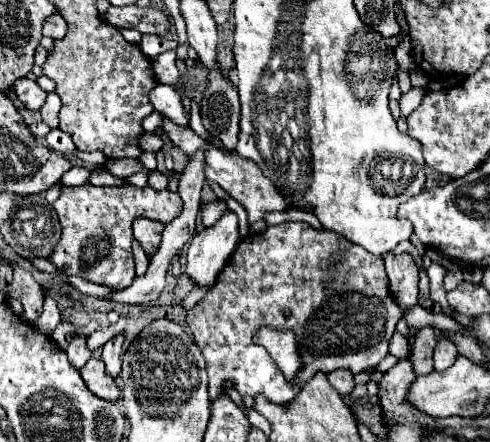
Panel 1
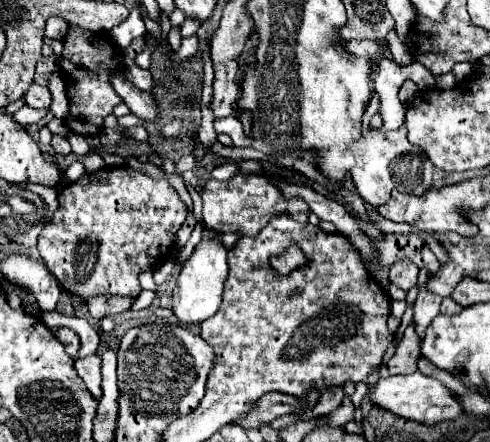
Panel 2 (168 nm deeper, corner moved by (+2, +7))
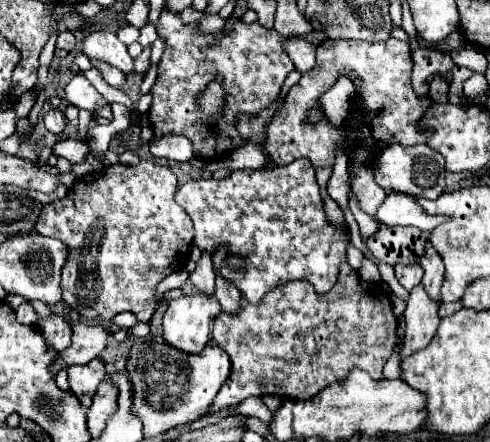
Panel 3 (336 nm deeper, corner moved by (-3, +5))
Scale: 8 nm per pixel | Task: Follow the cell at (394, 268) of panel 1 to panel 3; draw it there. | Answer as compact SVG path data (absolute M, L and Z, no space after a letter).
M397 265L395 267L395 277L407 291L411 291L413 287L417 287L421 283L423 269L419 265Z

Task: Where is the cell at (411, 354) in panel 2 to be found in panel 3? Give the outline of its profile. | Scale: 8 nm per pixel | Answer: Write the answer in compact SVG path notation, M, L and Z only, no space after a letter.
M417 285L409 295L411 297L409 297L409 303L405 309L407 329L405 329L405 339L403 339L403 351L399 355L401 363L413 351L419 351L429 345L429 341L433 339L433 335L439 327L439 321L441 321L437 315L439 305L429 299L429 295L425 293L425 289L421 285Z

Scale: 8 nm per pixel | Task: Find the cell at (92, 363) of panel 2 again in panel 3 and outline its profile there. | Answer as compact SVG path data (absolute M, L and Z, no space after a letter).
M101 359L69 367L69 389L73 389L73 393L81 399L83 407L91 407L93 395L105 375L105 363Z

